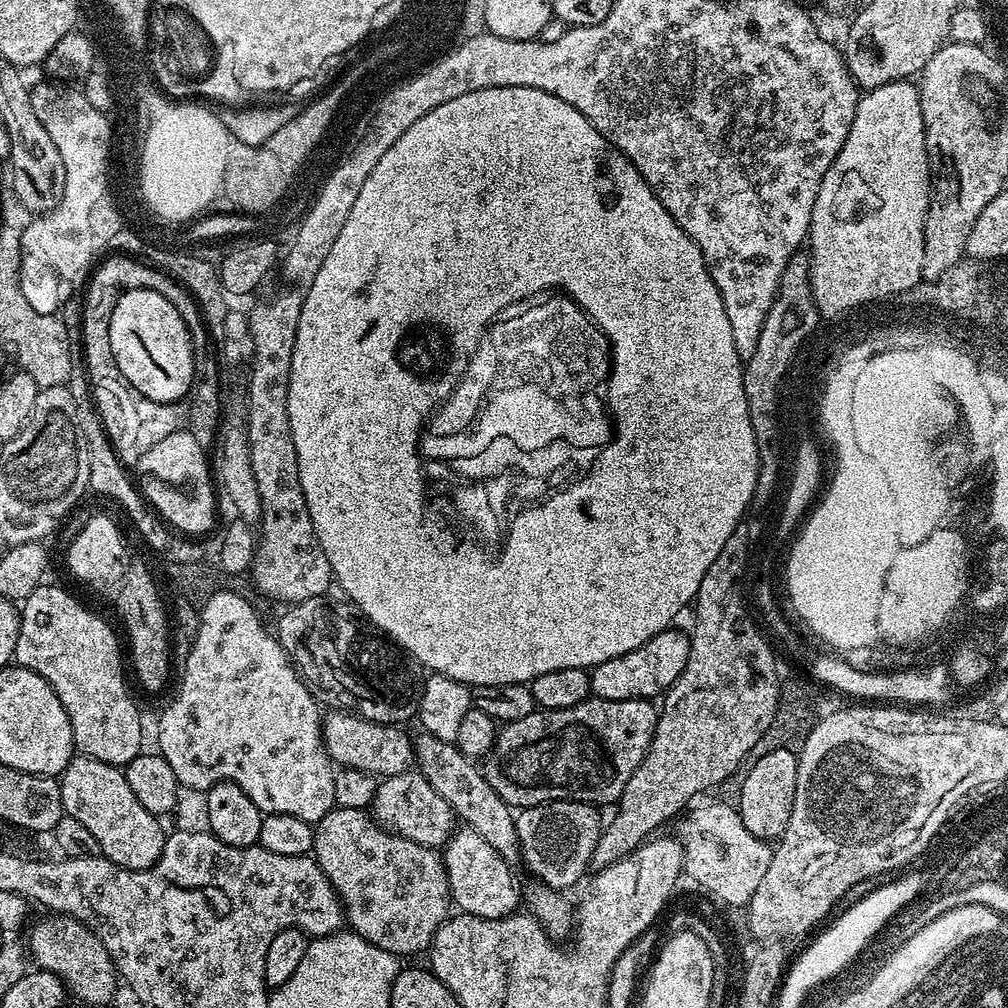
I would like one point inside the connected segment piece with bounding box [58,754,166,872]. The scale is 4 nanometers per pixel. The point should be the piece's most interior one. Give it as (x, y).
(95, 793)

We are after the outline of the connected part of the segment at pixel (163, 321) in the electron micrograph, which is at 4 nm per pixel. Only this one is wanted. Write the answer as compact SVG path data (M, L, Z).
M139 288L121 292L110 318L110 350L124 379L146 398L163 404L174 404L189 395L198 372L198 358L192 352L192 339L186 330L186 322L182 322L182 314L178 314L176 302L170 298L162 298L158 290Z

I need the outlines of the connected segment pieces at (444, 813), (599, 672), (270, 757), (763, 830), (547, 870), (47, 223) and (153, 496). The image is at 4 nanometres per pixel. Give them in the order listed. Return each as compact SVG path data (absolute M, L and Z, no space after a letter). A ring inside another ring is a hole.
M419 770L383 777L377 783L376 796L372 799L370 808L375 819L388 831L404 836L410 842L418 842L422 846L437 850L443 849L452 839L458 824L446 799L430 786L430 782Z
M676 626L665 627L664 631L654 634L654 638L642 646L591 669L592 696L597 700L646 700L659 697L682 674L691 645L687 631L679 632Z
M224 590L213 591L203 607L199 609L199 628L197 630L196 641L193 642L193 648L189 656L182 665L184 677L180 680L180 693L176 696L176 701L165 710L160 716L160 725L158 731L160 734L160 743L158 747L159 755L170 762L170 770L178 778L181 786L186 788L197 788L207 790L213 788L215 784L220 784L224 780L231 780L232 783L242 786L260 811L267 814L277 812L278 814L290 814L294 818L302 818L308 824L315 825L316 821L321 820L328 812L332 811L336 804L334 798L334 761L324 747L324 738L322 735L322 715L316 709L317 697L311 692L299 672L296 671L291 660L288 659L287 652L284 651L279 639L272 636L264 629L264 624L260 621L260 616L239 596L236 592L224 592Z
M787 748L767 749L750 768L742 782L738 811L750 834L766 841L779 839L789 824L797 792L797 762L799 757Z
M551 800L548 804L522 808L515 813L520 859L539 883L569 890L585 879L584 871L589 871L594 846L598 846L602 831L602 819L596 812L599 811L593 805L577 800Z
M77 90L74 102L60 106L34 106L34 114L38 114L38 122L46 126L46 134L54 138L54 146L58 146L58 154L62 154L60 167L64 170L64 178L60 186L60 198L46 212L29 219L20 243L20 289L38 310L38 314L56 314L64 303L77 295L85 287L89 279L89 205L97 199L104 187L105 140L112 132L109 118L98 111L90 102L86 102L83 91Z
M191 430L171 432L162 438L162 442L154 442L146 454L142 454L138 471L152 480L164 484L160 492L147 494L149 505L177 533L187 534L192 538L200 538L213 531L212 523L218 520L216 496L212 493L214 476L208 473L208 460L204 457L205 445L198 439L197 433ZM188 532L188 533L186 533Z

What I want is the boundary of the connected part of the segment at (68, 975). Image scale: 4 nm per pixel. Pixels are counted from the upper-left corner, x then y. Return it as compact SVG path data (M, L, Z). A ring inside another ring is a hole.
M44 914L26 939L26 948L37 969L53 972L84 1004L108 1004L118 985L118 973L106 946L81 920L63 914Z

